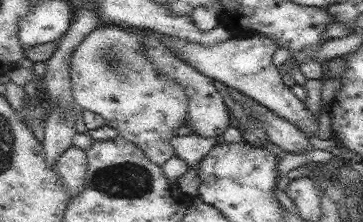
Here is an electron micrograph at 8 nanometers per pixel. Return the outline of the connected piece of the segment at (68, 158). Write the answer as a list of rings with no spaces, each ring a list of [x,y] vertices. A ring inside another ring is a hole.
[[[68,147],[68,151],[64,151],[64,155],[58,159],[56,163],[56,173],[62,179],[62,187],[66,189],[68,197],[72,199],[78,191],[82,191],[84,187],[84,175],[86,175],[86,149],[78,149],[78,147]]]

